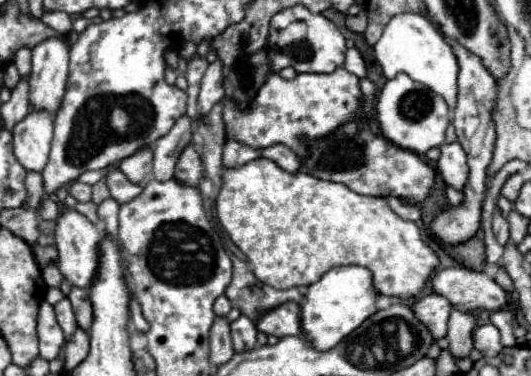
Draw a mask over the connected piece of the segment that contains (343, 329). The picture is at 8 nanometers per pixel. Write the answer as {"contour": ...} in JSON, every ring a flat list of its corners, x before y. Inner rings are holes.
{"contour":[[338,266,326,272,316,284,308,286,304,302,300,304,302,330,314,344,314,348,330,350,350,332,354,332,364,320,378,312,378,292,372,284,372,272,362,266]]}

